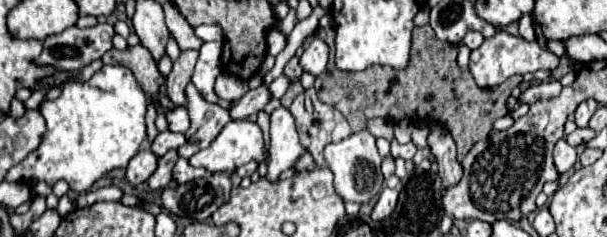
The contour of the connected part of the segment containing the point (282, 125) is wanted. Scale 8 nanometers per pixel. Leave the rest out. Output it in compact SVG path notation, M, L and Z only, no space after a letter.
M281 106L271 112L271 160L269 160L269 174L267 178L275 182L281 172L289 170L293 162L305 152L299 144L299 136L295 130L295 122L291 112Z

